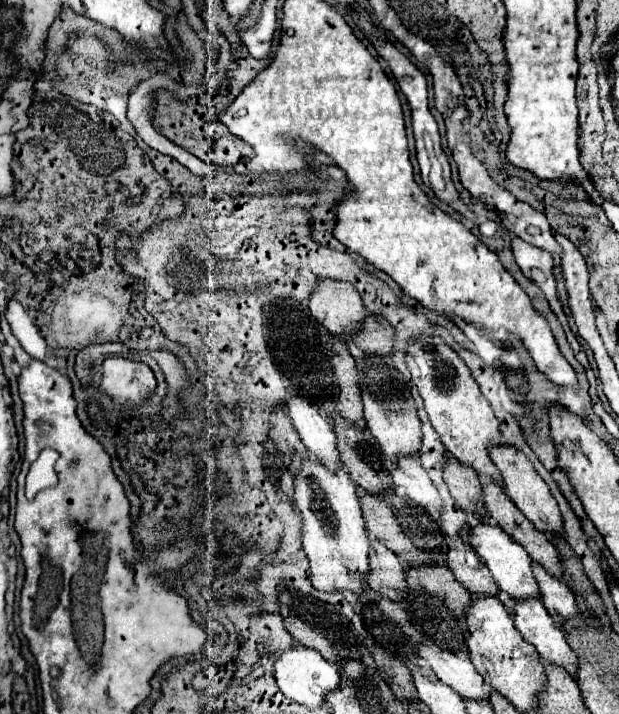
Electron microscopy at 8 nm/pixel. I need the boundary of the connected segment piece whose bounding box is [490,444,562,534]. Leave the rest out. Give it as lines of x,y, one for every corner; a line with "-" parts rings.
498,444
490,448
490,458
492,462
498,466
500,476
502,476
502,486
504,492
512,498
512,502
518,506
518,510
540,530
540,532
548,532
548,534
562,534
562,516
558,510
558,504
554,500
554,496
548,490
548,484
536,474
534,466
530,464
530,460
518,452
514,446
510,444

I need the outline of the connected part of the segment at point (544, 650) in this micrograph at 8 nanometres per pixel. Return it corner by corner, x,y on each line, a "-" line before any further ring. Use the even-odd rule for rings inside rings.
530,596
530,600
516,600
512,616
516,630
538,650
546,662
562,666
570,676
576,674
578,658
568,646
562,628
554,622
554,618
550,618
538,598

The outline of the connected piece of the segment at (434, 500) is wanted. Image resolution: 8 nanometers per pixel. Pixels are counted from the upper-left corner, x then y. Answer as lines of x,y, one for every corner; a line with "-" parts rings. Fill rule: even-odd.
396,456
396,460
390,462
390,476
394,486
404,490
416,504
424,508
442,508
436,486
414,456

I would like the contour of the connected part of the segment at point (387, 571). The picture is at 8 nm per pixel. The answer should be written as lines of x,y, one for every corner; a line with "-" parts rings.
370,538
370,576
368,586
390,600
402,600
406,594
406,576
400,558
380,540

